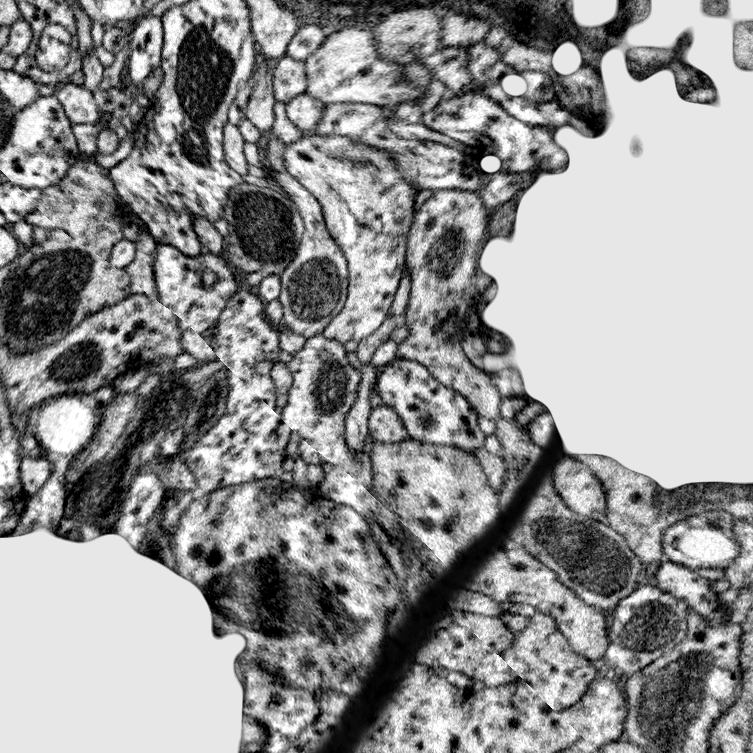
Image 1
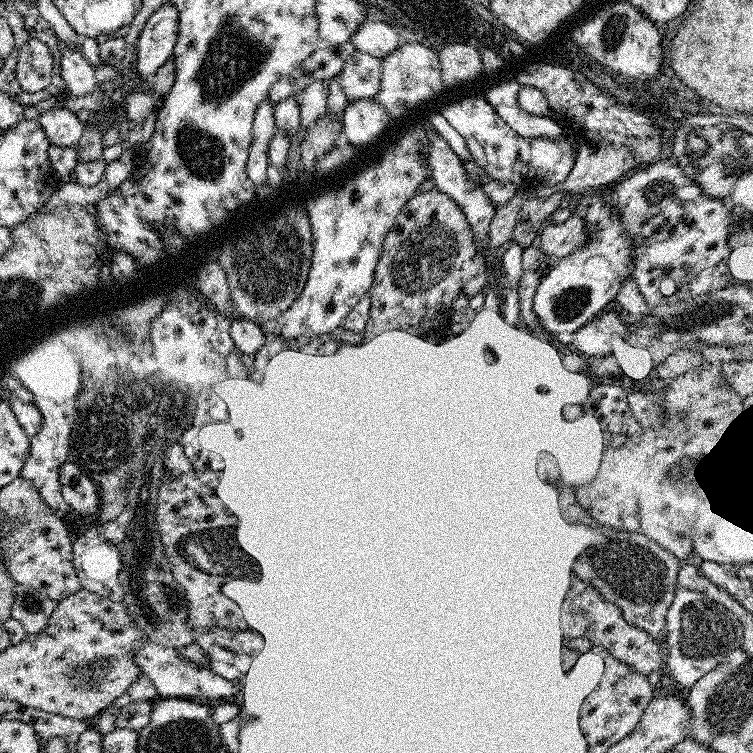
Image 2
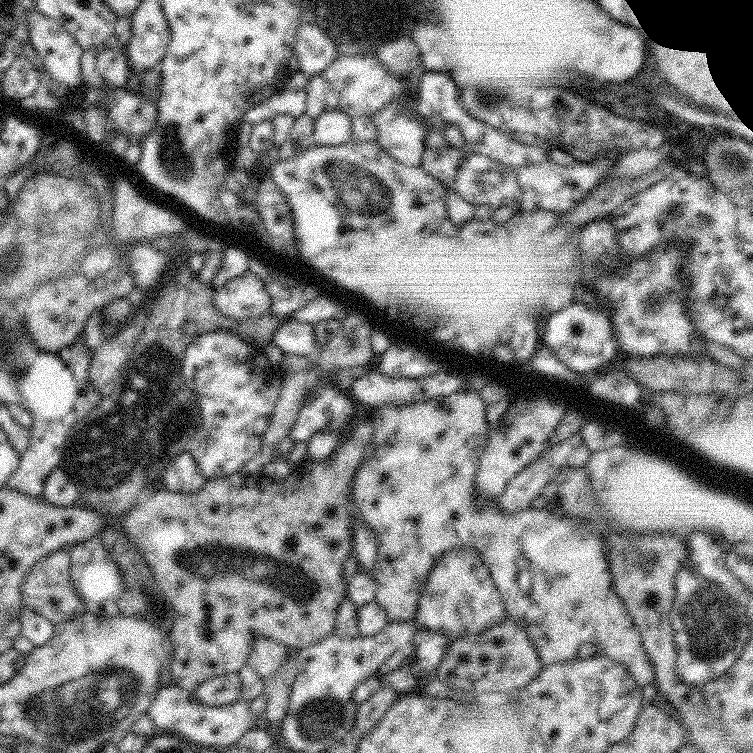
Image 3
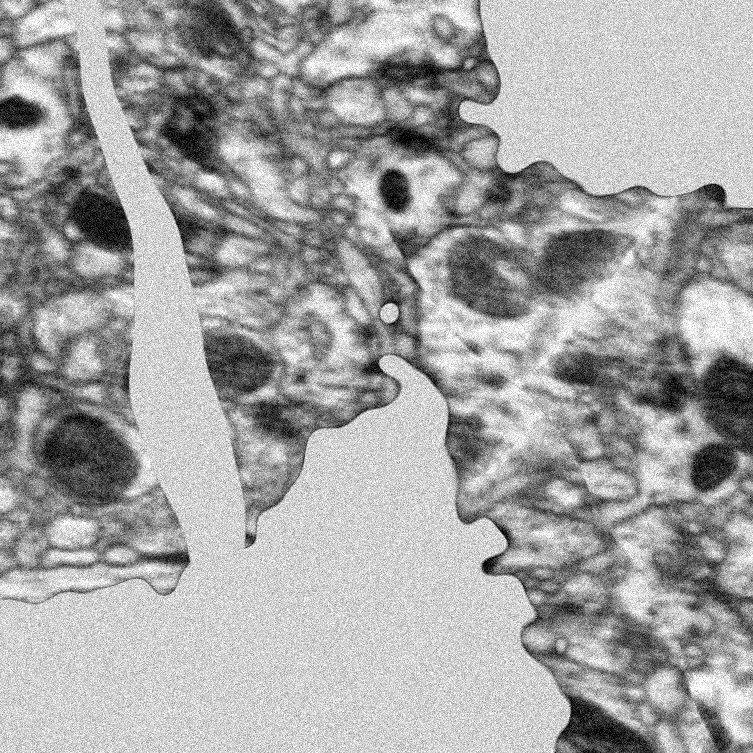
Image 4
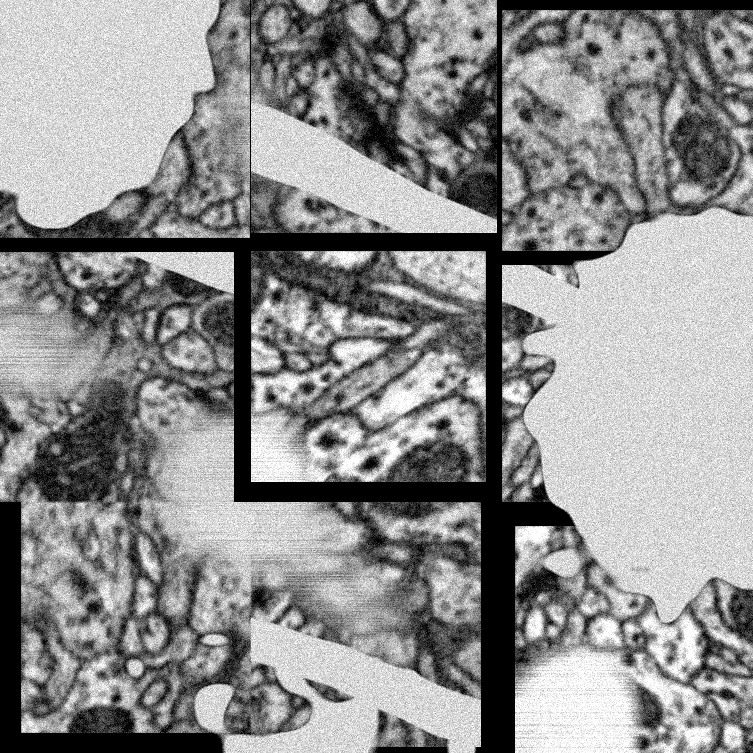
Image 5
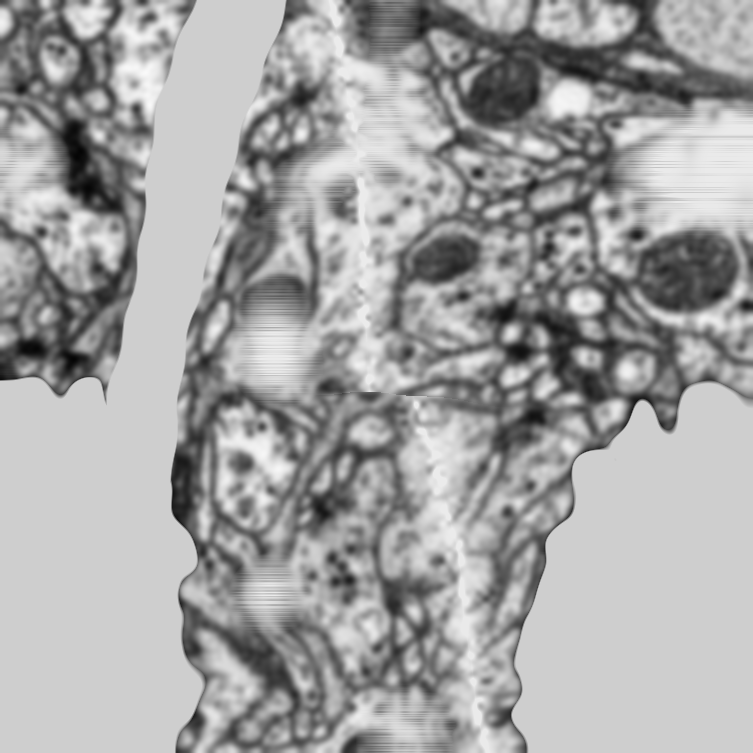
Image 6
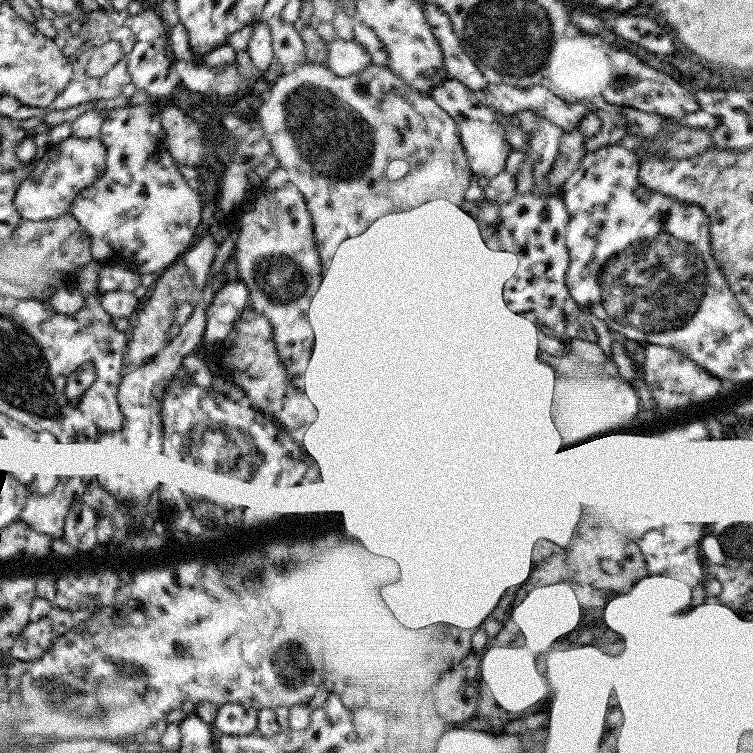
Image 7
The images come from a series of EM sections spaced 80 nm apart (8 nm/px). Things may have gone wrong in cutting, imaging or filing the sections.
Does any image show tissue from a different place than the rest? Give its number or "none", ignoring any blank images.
4

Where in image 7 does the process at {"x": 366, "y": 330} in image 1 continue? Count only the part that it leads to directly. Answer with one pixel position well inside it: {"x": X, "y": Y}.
{"x": 360, "y": 171}

